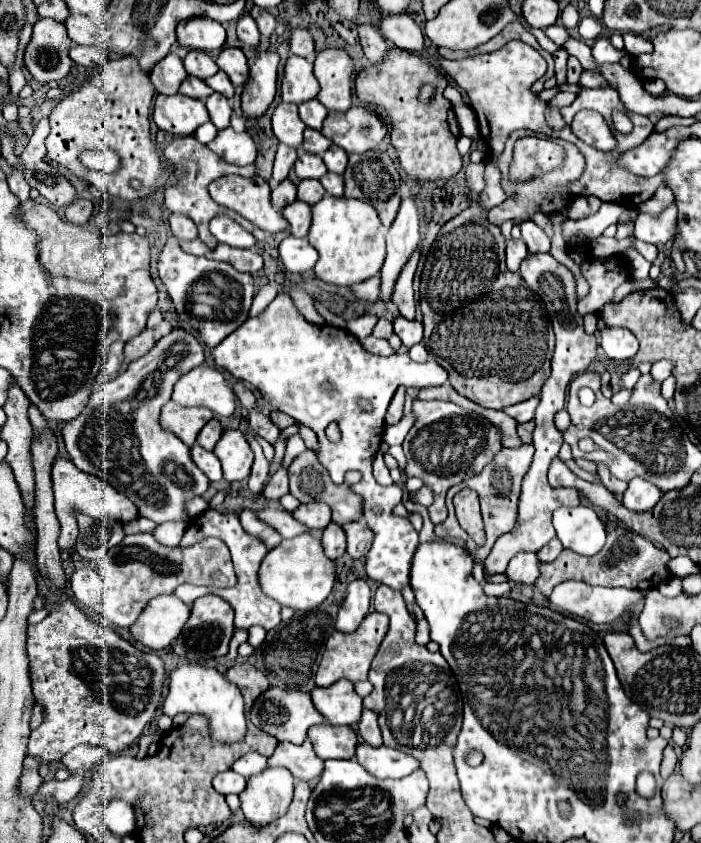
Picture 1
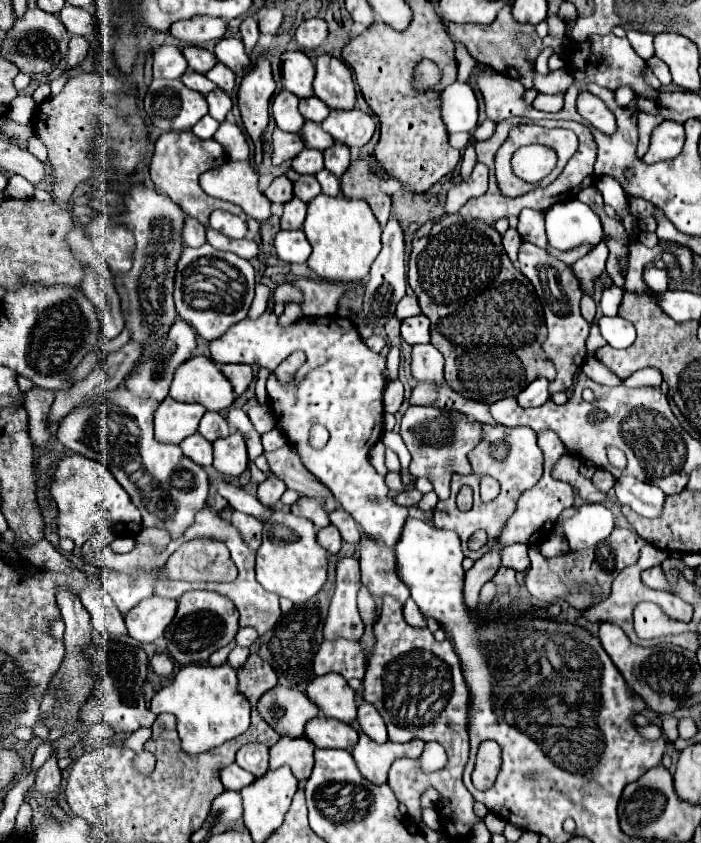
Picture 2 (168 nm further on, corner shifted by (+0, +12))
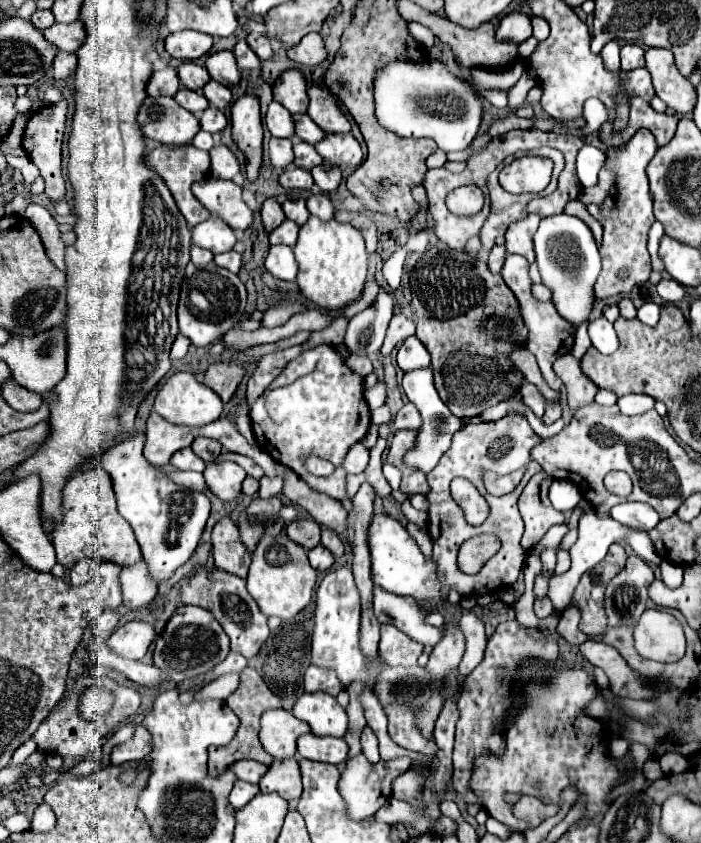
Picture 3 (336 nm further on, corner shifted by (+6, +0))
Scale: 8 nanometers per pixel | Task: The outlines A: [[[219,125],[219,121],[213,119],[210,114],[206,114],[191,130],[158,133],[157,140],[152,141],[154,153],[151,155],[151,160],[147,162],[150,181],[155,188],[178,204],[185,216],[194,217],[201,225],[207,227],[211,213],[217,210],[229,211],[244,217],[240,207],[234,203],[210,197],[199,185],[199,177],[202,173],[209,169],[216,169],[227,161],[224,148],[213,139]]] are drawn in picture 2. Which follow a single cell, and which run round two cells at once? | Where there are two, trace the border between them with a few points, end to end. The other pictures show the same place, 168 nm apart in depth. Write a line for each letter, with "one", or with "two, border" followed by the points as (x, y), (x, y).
A: two, border (191, 129), (201, 138), (212, 138)

